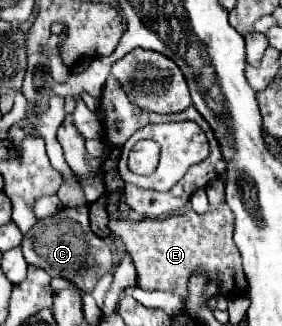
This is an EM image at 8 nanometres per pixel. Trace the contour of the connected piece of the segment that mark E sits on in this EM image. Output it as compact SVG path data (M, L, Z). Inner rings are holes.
M228 205L210 209L204 215L192 209L182 215L164 219L110 219L110 229L122 237L138 273L138 285L150 291L174 291L180 297L186 295L188 277L194 269L204 269L210 279L220 279L220 291L226 299L246 293L246 277L242 273L242 261L238 247L234 245L234 215Z

